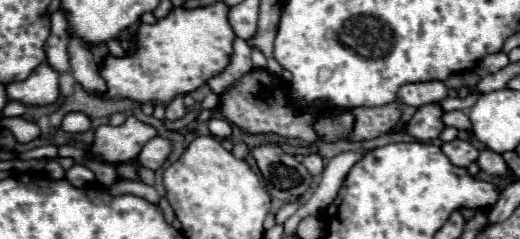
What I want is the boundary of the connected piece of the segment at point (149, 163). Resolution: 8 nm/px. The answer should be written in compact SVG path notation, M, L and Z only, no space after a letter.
M154 137L142 147L142 151L138 155L138 161L140 161L142 167L148 167L148 169L156 171L156 169L162 167L162 163L170 155L170 151L172 151L172 141L170 139Z

